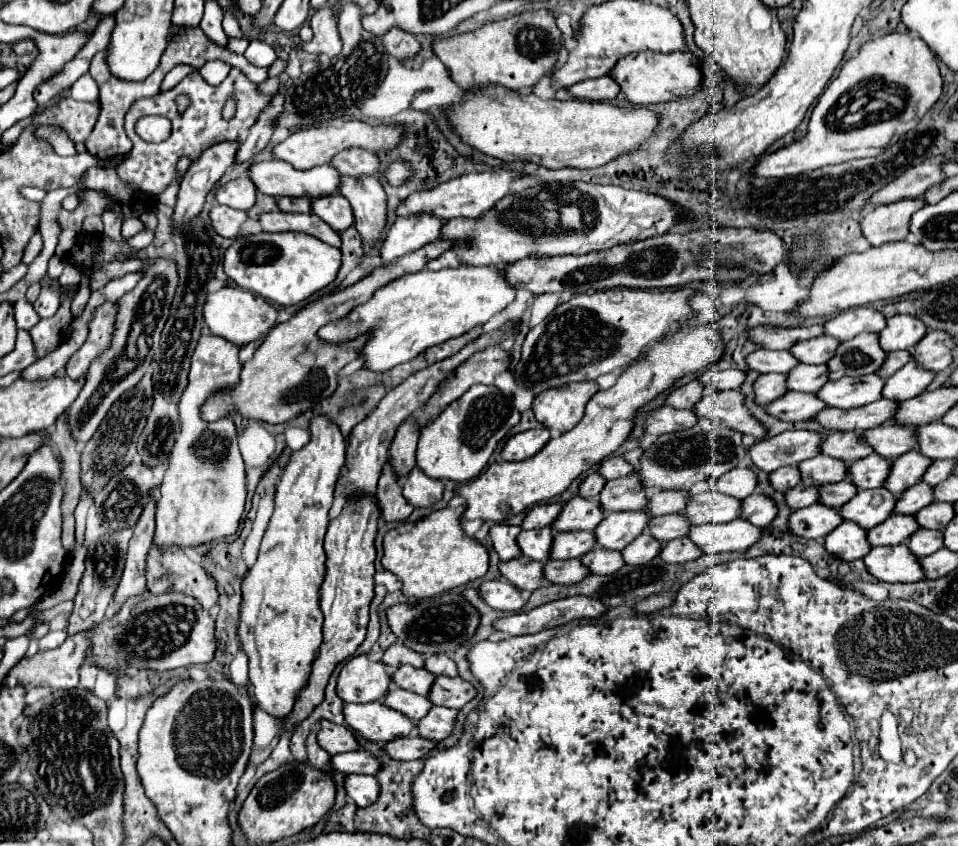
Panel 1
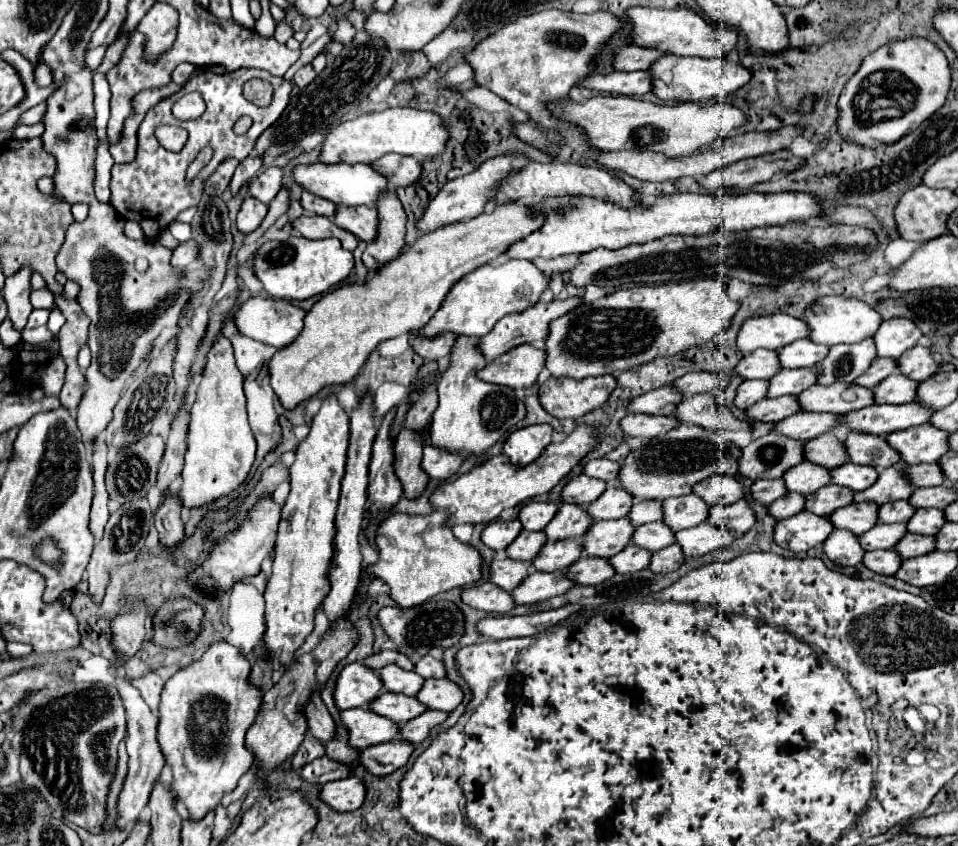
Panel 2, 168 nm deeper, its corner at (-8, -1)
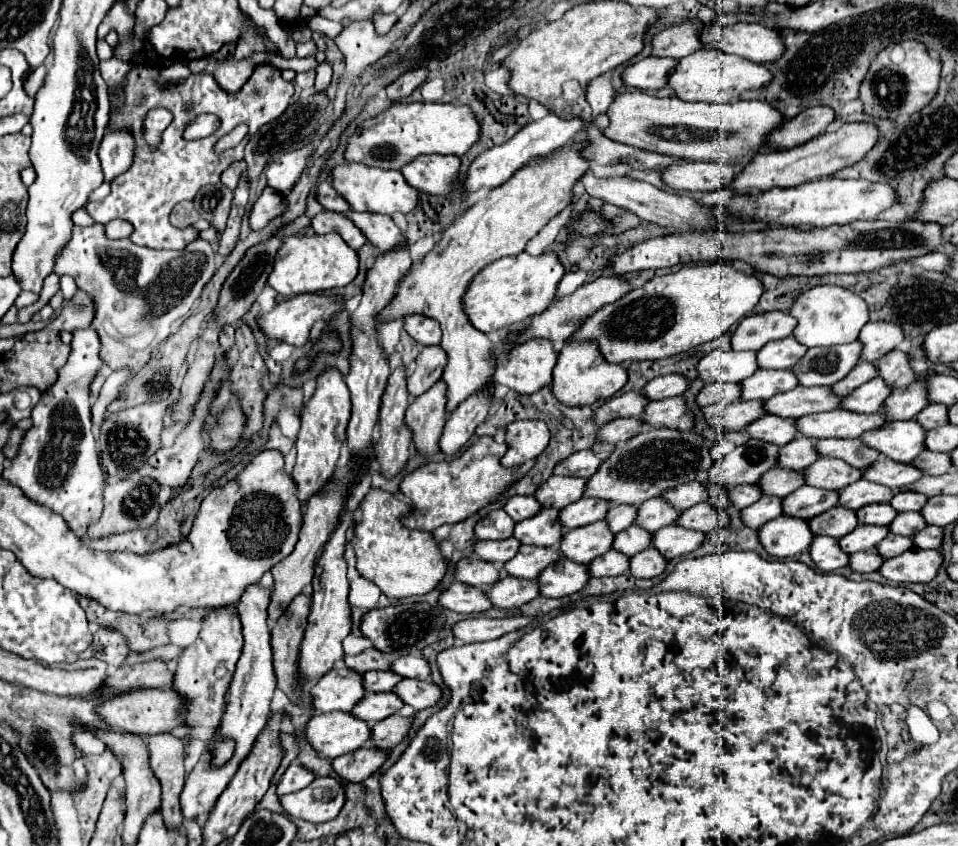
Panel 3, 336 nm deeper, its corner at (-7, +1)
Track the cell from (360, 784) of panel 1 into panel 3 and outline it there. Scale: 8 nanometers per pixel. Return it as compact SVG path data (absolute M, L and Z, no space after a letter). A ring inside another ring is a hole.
M315 778L307 788L283 796L279 802L291 818L321 824L333 820L343 808L343 786L335 778Z

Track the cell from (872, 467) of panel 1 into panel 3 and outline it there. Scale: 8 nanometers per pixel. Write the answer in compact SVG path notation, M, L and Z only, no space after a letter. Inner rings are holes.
M817 458L811 466L803 470L803 478L805 478L805 484L815 488L841 490L843 486L849 486L851 482L861 480L861 470L847 466L847 462L843 460Z

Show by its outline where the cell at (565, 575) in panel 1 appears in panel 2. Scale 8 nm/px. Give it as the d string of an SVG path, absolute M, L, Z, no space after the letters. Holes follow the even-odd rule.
M564 570L556 572L530 572L530 576L516 588L512 590L512 596L516 604L536 604L554 596L560 596L574 588L576 582L566 576Z

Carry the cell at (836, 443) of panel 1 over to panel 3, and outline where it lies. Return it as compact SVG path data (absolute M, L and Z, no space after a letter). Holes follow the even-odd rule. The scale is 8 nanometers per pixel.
M793 438L789 444L779 448L777 466L793 472L803 472L811 462L815 462L819 454L815 454L813 438Z

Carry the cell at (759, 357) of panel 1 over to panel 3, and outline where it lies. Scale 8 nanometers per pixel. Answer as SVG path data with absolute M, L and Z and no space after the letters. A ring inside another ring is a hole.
M711 350L695 366L705 384L711 382L741 382L757 370L757 352Z

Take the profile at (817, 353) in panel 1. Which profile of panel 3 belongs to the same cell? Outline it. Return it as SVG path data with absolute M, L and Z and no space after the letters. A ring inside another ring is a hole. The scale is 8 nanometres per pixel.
M787 336L783 340L767 342L757 352L757 362L759 362L759 368L791 368L805 352L807 348L795 342L793 336Z

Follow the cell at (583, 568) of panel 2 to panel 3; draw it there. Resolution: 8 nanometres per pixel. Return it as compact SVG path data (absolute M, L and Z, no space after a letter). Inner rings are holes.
M559 558L559 562L551 562L539 576L539 592L547 598L563 598L573 592L579 592L587 584L587 566L579 566L575 562L567 562L567 558Z

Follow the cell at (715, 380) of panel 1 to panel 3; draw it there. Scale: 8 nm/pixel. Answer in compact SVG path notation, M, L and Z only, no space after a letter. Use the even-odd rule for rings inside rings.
M667 374L667 376L659 376L653 378L651 382L647 382L641 392L643 396L651 402L651 400L663 400L663 398L671 398L671 396L681 396L689 386L689 380L679 376L679 374Z

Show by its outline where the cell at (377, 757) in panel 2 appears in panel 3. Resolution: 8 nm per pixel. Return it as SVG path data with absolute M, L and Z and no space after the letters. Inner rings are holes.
M359 748L351 754L333 760L333 770L339 778L347 782L367 780L385 762L385 752L375 748Z

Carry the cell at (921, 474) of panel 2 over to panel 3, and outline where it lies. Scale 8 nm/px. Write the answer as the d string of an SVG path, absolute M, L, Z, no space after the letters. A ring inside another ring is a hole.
M879 456L867 470L863 470L865 480L883 484L891 490L901 490L903 486L919 480L921 476L923 472L915 470L915 466L891 462L891 458L883 458L883 456Z

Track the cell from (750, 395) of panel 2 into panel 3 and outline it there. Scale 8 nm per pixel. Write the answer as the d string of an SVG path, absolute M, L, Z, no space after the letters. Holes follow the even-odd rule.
M713 382L713 384L705 384L695 402L697 406L709 406L715 402L735 402L739 400L739 384L723 384L723 382Z

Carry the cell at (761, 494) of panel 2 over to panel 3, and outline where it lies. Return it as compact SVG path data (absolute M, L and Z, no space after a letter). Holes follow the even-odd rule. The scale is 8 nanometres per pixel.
M747 484L747 486L735 486L731 492L727 492L727 500L735 506L735 508L743 508L749 506L751 502L757 502L761 498L761 490L755 488L755 484Z

